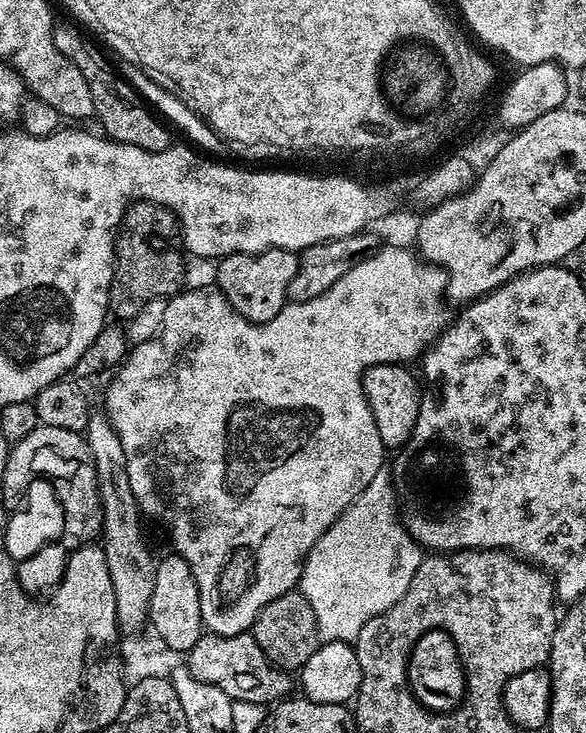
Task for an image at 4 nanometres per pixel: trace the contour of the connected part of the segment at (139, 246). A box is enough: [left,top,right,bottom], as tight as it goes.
[108,213,185,322]

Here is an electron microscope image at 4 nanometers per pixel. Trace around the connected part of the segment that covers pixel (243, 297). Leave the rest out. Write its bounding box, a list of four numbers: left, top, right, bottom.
[215,248,299,324]

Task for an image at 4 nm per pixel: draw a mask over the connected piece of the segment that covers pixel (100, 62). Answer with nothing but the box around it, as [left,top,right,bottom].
[52,27,174,152]

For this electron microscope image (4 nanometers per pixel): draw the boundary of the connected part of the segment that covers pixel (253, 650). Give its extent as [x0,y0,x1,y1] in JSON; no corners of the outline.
[186,633,294,706]

